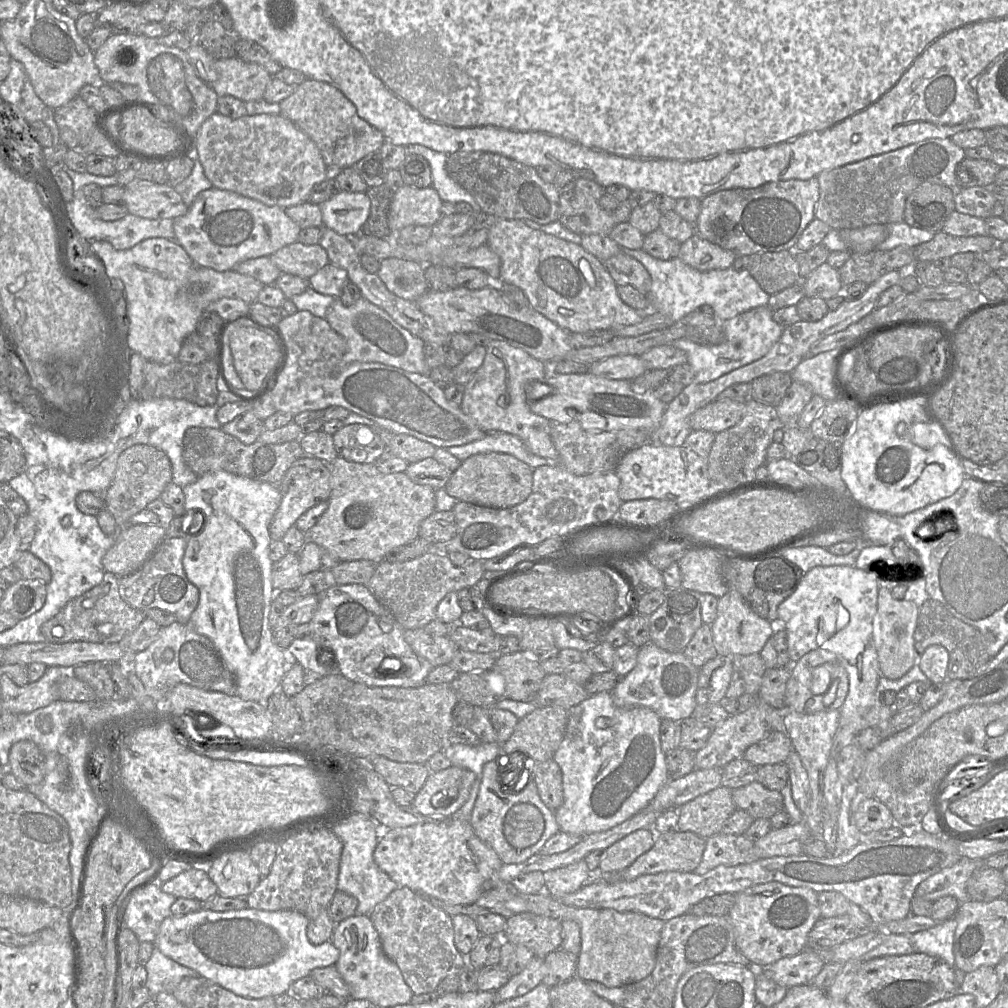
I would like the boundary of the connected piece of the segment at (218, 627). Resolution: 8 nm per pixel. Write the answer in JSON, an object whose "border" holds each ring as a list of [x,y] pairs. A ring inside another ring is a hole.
{"border":[[[214,471],[199,476],[197,480],[182,488],[185,496],[185,510],[201,511],[204,515],[204,526],[199,533],[187,538],[187,547],[182,559],[183,568],[187,578],[199,589],[199,602],[191,615],[189,625],[198,633],[208,637],[215,645],[218,653],[224,660],[226,666],[234,677],[237,695],[244,700],[252,700],[261,704],[266,704],[270,696],[278,691],[281,687],[282,679],[290,664],[290,659],[286,650],[281,649],[273,640],[273,629],[269,623],[269,613],[271,603],[276,591],[272,583],[273,561],[269,556],[269,546],[272,541],[270,536],[270,524],[279,508],[281,502],[281,491],[278,485],[267,482],[259,482],[246,477],[238,476],[226,471]]]}

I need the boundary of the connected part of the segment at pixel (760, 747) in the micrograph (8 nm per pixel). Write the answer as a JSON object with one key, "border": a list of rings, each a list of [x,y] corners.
{"border":[[[771,731],[765,738],[751,745],[742,757],[756,766],[778,764],[786,762],[792,749],[791,739],[786,733]]]}

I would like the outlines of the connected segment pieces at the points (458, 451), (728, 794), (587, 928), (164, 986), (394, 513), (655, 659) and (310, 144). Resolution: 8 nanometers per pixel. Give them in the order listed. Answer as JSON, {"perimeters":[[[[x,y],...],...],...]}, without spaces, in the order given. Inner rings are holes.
{"perimeters":[[[[505,432],[486,433],[480,440],[464,445],[449,447],[448,449],[452,454],[463,460],[466,460],[475,454],[499,452],[510,454],[525,462],[533,469],[549,463],[554,463],[547,458],[534,455],[527,449],[520,438]]],[[[720,785],[678,809],[678,830],[693,832],[707,839],[721,832],[735,809],[733,789]]],[[[542,891],[521,895],[529,903],[529,912],[560,921],[572,920],[580,926],[581,949],[576,975],[584,981],[597,981],[607,987],[619,987],[640,981],[654,969],[657,947],[665,921],[638,912],[567,906]]],[[[154,947],[145,968],[148,974],[146,988],[154,998],[160,992],[173,993],[184,978],[201,977],[197,971],[162,954],[158,947]]],[[[338,457],[332,464],[332,490],[328,500],[328,509],[319,519],[319,521],[308,531],[307,540],[311,540],[319,546],[328,550],[339,562],[353,560],[368,560],[378,563],[392,550],[404,546],[419,537],[419,528],[421,523],[436,511],[436,490],[427,485],[420,485],[412,481],[406,472],[385,474],[378,470],[375,463],[358,463],[344,457]]],[[[649,642],[639,648],[636,666],[612,689],[613,702],[620,708],[649,708],[661,720],[681,722],[691,717],[696,708],[699,670],[683,652],[667,652]]],[[[215,112],[200,127],[196,153],[213,187],[235,192],[267,206],[287,209],[308,202],[314,186],[329,178],[329,168],[315,142],[282,115],[245,115],[232,119]]]]}

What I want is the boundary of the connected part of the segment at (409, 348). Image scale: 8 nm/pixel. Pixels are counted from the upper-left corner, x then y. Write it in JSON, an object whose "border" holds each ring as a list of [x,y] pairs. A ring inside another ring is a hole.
{"border":[[[361,297],[350,306],[335,298],[327,309],[326,321],[346,342],[346,352],[333,369],[338,376],[352,362],[379,362],[407,372],[429,375],[430,368],[424,356],[426,343],[399,325],[385,310]]]}

